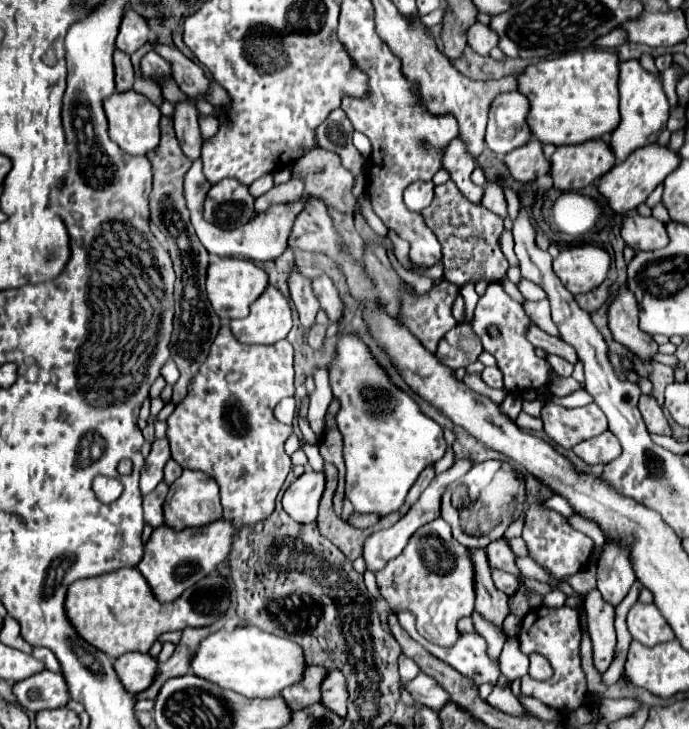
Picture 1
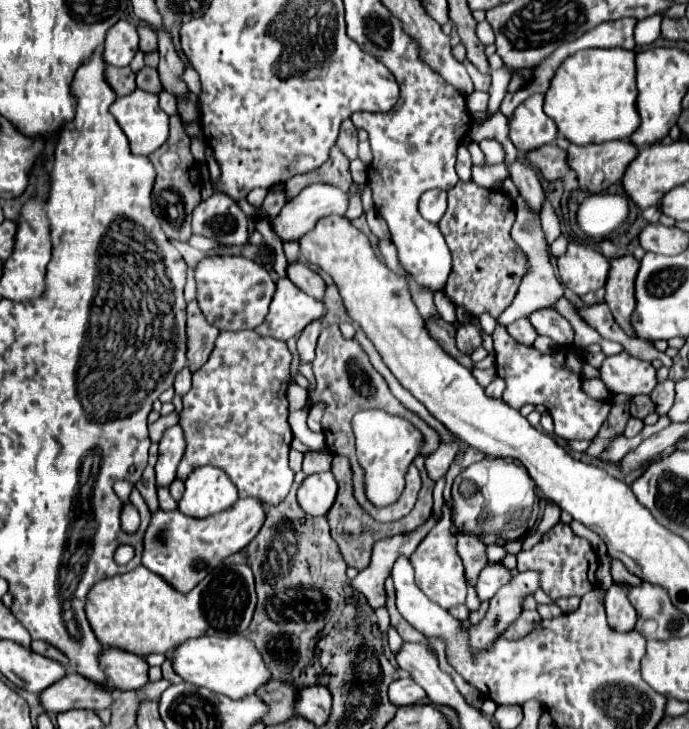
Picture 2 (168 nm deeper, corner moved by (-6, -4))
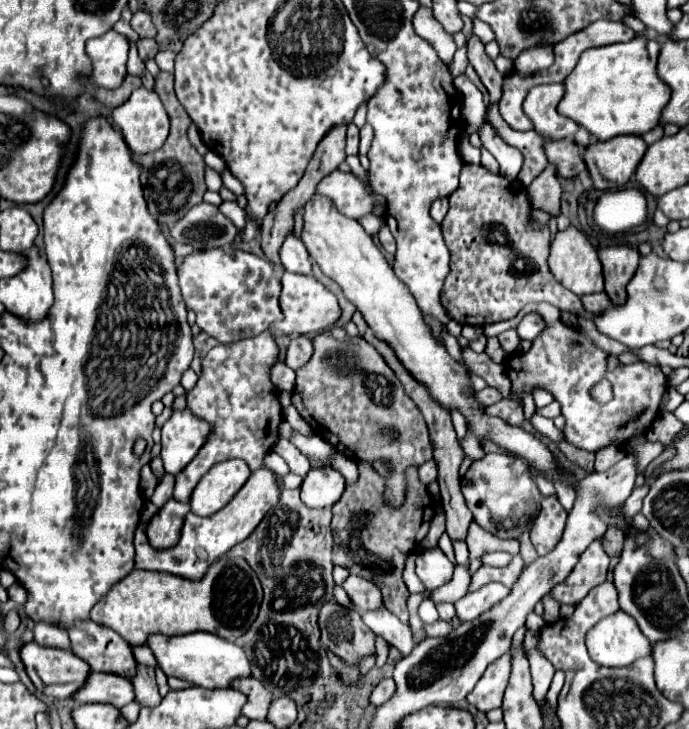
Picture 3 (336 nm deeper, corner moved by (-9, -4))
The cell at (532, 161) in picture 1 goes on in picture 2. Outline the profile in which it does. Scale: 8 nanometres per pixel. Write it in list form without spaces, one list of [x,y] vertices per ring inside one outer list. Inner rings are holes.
[[[547,144],[547,146],[541,146],[541,148],[531,150],[531,152],[525,156],[525,160],[527,160],[531,166],[535,166],[547,182],[559,180],[559,178],[563,178],[563,176],[569,172],[567,152],[561,150],[561,148],[555,146],[555,144]]]

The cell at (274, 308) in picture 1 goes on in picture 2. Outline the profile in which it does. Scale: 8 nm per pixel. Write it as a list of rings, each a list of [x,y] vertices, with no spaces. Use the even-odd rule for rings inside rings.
[[[279,278],[269,314],[265,316],[263,324],[255,328],[255,332],[275,340],[289,340],[297,336],[309,322],[321,318],[323,312],[323,302],[307,296],[289,278]]]

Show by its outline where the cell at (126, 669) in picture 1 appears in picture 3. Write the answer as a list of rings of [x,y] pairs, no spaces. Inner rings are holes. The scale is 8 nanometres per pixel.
[[[76,620],[76,624],[68,628],[68,634],[72,652],[86,660],[94,672],[112,672],[128,678],[134,676],[136,660],[130,644],[114,630],[90,620]]]

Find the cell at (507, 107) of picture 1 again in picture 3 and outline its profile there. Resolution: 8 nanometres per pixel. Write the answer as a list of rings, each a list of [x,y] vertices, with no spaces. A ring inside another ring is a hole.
[[[542,84],[534,86],[526,100],[524,100],[524,112],[534,122],[534,130],[538,130],[544,136],[550,136],[552,140],[562,138],[574,138],[578,132],[578,124],[574,120],[568,120],[566,116],[558,114],[558,102],[564,96],[564,84]]]

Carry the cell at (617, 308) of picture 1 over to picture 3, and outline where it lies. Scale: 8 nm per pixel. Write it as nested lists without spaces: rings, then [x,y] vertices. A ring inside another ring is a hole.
[[[630,244],[600,246],[598,258],[604,268],[606,294],[610,296],[612,304],[624,304],[626,302],[626,284],[630,282],[632,274],[638,268],[638,262],[640,262],[638,248],[634,248]]]

